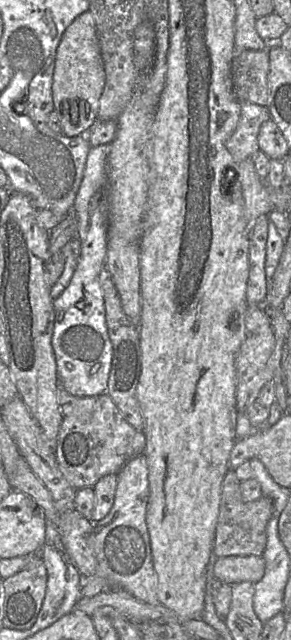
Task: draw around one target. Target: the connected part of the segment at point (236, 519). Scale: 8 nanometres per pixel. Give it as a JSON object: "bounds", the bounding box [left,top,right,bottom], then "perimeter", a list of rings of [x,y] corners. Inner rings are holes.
{"bounds":[213,469,272,557],"perimeter":[[[229,469],[222,483],[219,515],[216,525],[213,553],[218,557],[227,556],[262,556],[266,543],[267,524],[272,517],[272,499],[261,496],[252,502],[244,502],[241,497],[240,484],[234,469]]]}

